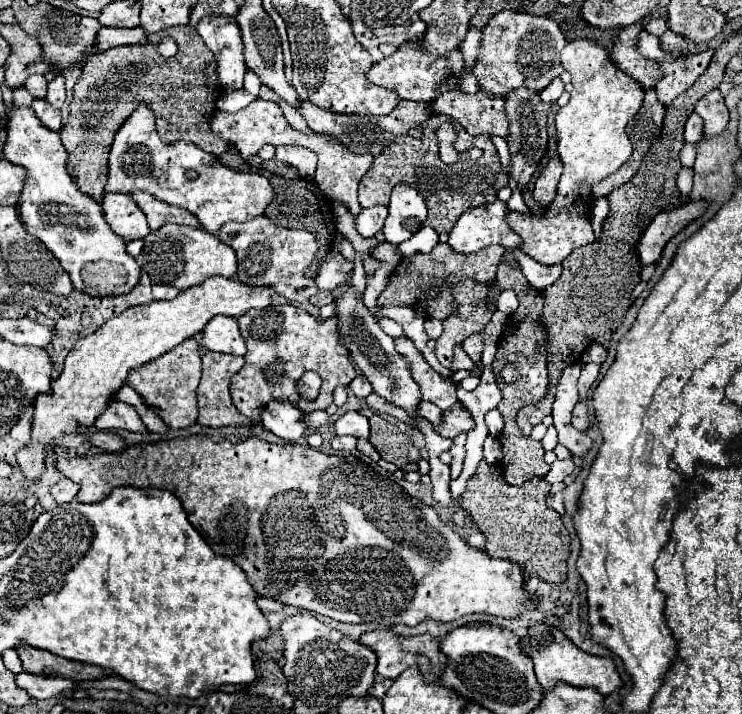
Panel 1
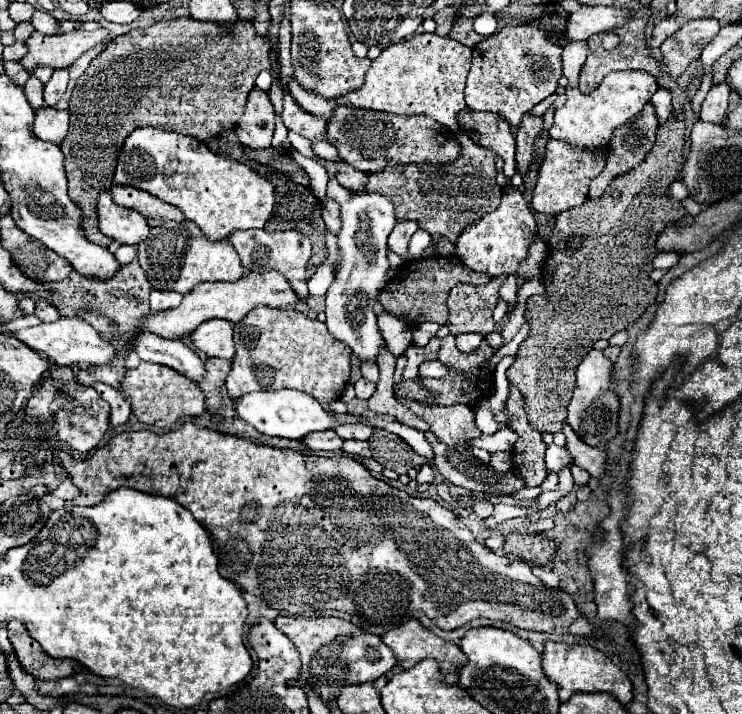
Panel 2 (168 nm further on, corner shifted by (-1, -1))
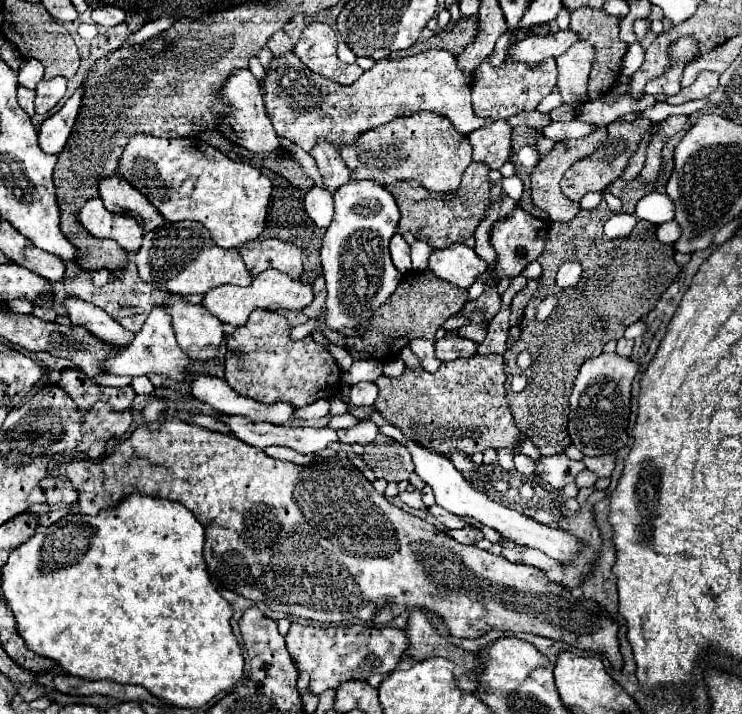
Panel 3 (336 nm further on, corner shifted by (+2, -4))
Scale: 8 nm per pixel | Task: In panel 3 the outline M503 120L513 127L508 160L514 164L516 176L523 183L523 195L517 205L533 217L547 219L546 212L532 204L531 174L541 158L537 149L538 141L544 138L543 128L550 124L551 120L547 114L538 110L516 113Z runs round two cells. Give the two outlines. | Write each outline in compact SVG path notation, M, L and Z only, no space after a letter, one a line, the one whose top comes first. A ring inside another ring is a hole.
M538 110L516 113L503 120L513 128L527 126L535 129L543 129L551 122L547 114L540 113Z
M527 126L513 128L511 135L511 154L508 160L514 164L516 176L523 183L523 195L517 205L536 218L547 219L545 211L532 204L531 198L531 174L534 166L540 162L537 144L544 138L543 129L535 129Z

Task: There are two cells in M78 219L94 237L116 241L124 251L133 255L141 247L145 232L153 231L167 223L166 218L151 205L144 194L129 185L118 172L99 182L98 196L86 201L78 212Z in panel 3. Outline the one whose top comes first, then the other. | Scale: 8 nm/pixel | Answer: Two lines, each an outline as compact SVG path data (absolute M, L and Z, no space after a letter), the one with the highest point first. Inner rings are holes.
M118 172L99 182L98 196L102 198L103 205L108 211L127 213L138 221L145 232L153 231L167 223L166 218L151 205L144 194L129 185Z
M99 196L86 201L78 212L78 219L88 233L99 239L116 241L128 254L134 255L141 247L145 231L138 221L127 213L108 211Z

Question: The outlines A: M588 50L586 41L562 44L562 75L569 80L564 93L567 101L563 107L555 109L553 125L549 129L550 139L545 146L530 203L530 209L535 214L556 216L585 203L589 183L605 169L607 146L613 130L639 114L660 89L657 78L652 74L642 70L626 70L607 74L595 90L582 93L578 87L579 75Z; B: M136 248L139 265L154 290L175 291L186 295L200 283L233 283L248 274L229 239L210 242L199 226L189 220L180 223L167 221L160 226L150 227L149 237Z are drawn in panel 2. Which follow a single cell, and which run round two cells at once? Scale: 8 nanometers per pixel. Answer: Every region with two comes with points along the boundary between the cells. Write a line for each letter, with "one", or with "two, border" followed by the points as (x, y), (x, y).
A: two, border (550, 139), (560, 139), (581, 147), (606, 148)
B: one

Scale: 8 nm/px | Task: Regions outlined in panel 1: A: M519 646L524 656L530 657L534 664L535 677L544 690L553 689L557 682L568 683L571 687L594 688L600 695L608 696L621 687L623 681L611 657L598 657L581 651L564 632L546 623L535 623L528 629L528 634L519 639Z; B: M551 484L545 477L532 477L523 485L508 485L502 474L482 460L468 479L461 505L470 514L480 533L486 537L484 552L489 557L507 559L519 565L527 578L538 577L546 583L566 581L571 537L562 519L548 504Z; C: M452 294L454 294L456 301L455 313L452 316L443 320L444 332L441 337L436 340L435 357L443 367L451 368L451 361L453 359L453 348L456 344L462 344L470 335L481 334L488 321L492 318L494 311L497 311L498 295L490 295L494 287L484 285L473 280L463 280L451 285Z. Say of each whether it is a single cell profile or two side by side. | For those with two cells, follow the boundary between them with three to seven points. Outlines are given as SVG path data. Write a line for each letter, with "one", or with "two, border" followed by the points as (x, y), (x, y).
A: one
B: one
C: one

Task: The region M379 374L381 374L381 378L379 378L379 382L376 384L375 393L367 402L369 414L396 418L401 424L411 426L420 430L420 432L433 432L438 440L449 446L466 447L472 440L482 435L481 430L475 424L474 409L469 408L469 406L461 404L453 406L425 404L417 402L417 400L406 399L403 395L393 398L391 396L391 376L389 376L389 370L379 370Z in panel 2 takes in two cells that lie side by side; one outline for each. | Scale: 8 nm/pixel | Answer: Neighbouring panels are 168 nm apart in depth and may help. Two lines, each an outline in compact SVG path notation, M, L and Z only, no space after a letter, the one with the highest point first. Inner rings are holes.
M379 370L379 374L381 374L381 378L379 378L379 382L376 384L375 393L367 402L369 414L396 418L401 424L411 426L420 430L420 432L427 433L430 431L430 426L425 420L417 416L409 408L406 408L404 404L398 402L397 398L391 396L391 376L389 376L389 370Z
M403 395L397 396L397 399L425 420L430 426L430 432L433 432L443 444L466 447L472 440L482 435L481 430L475 424L474 409L469 406L425 404L406 399Z

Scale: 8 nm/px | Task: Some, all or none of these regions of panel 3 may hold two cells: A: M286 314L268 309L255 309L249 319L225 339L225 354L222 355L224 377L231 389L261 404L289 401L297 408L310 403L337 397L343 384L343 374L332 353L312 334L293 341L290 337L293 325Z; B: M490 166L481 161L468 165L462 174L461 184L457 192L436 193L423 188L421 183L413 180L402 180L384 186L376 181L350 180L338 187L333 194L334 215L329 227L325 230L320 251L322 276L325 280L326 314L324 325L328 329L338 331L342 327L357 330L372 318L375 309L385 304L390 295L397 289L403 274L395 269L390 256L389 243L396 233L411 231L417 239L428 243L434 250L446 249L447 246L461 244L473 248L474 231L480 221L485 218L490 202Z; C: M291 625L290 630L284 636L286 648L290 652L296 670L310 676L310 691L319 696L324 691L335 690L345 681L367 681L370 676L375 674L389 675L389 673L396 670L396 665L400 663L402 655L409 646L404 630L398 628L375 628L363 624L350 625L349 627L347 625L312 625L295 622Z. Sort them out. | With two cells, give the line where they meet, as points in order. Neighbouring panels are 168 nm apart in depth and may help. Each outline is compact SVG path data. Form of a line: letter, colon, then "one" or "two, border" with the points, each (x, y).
A: one
B: two, border (385, 186), (392, 195), (399, 210), (400, 216), (396, 226), (397, 232)
C: one

